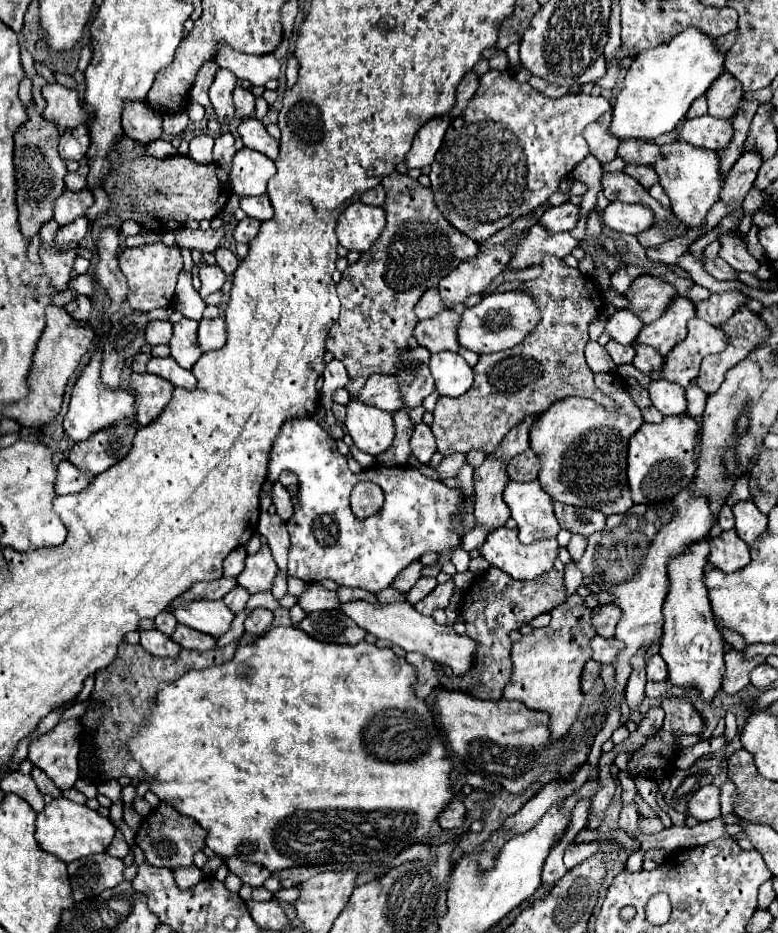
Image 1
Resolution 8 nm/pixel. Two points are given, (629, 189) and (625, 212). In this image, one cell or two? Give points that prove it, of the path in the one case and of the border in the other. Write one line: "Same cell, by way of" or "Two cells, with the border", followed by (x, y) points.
Two cells, with the border (611, 202), (622, 201), (623, 203), (647, 204), (657, 216), (655, 224)

